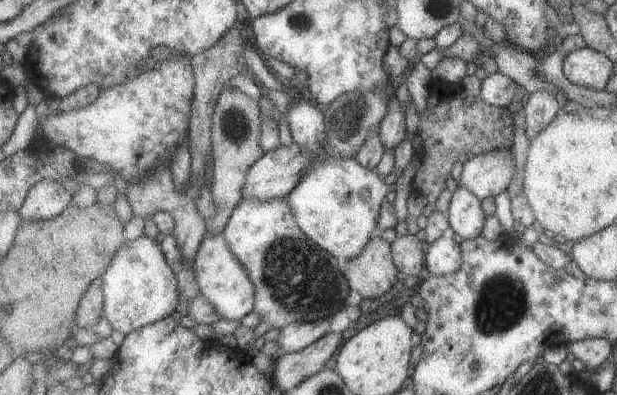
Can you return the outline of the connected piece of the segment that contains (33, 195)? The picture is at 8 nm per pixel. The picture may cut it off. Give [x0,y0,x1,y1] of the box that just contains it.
[20,180,74,220]

